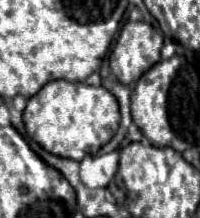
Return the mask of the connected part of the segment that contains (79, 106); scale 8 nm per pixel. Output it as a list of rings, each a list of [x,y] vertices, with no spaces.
[[[51,80],[29,98],[23,110],[23,122],[27,132],[21,138],[29,148],[27,136],[55,156],[81,160],[87,154],[97,154],[97,150],[115,136],[119,128],[119,104],[115,96],[101,86],[95,88],[83,82]]]

